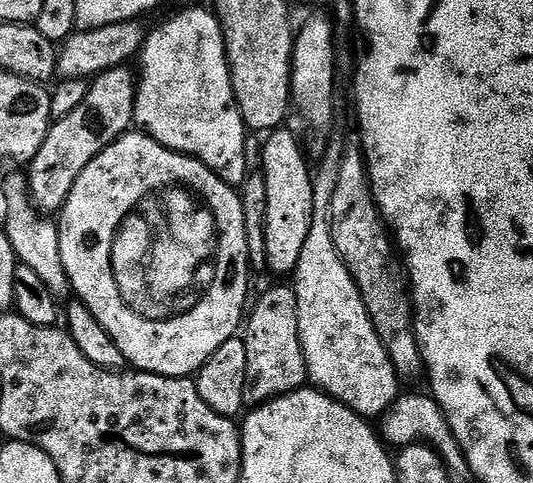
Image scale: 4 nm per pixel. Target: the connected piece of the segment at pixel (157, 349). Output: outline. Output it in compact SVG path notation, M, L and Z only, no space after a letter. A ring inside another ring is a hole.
M128 132L111 142L77 176L57 218L61 260L65 264L71 290L84 302L93 316L109 332L113 344L121 348L124 363L132 362L136 371L144 374L164 374L166 378L185 378L198 374L199 369L225 344L225 340L240 333L247 302L247 214L238 198L236 187L226 186L205 164L187 154L165 148L148 134ZM183 180L205 192L217 214L223 246L217 264L215 284L205 302L189 316L169 324L139 322L123 310L115 284L109 272L109 240L117 220L125 210L149 188L161 182Z

